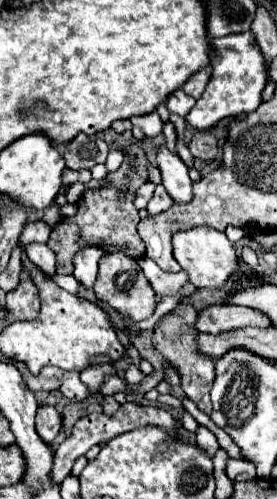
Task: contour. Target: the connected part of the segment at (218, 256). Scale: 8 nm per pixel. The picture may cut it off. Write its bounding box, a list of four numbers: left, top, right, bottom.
[172,226,238,288]

